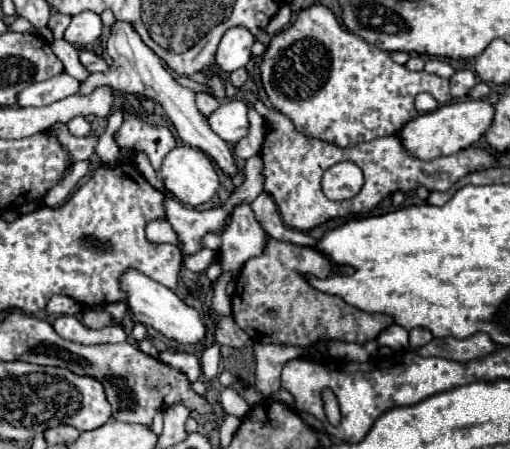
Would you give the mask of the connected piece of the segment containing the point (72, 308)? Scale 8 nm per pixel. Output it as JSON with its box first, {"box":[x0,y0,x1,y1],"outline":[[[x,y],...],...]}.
{"box":[45,295,81,317],"outline":[[[55,295],[55,297],[49,299],[45,311],[47,311],[47,315],[53,315],[53,317],[59,317],[59,315],[77,315],[81,311],[81,305],[75,303],[71,297]]]}

